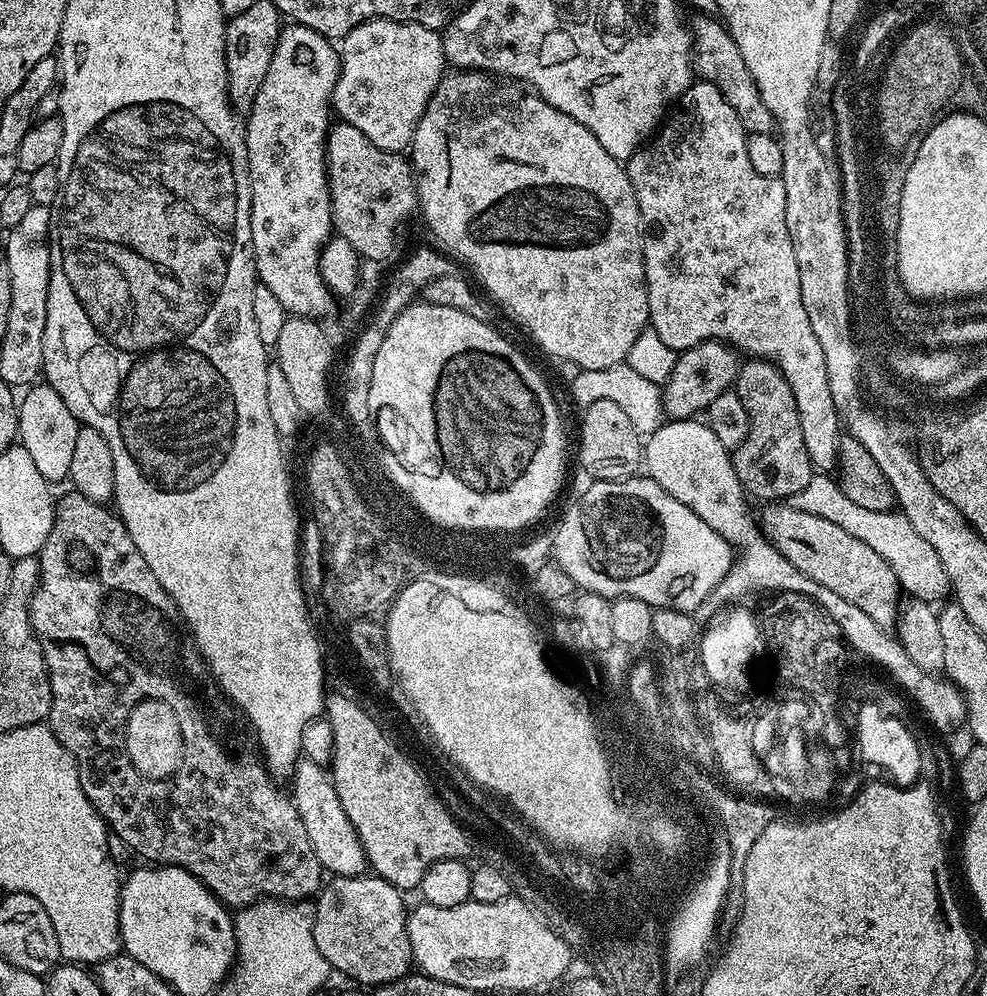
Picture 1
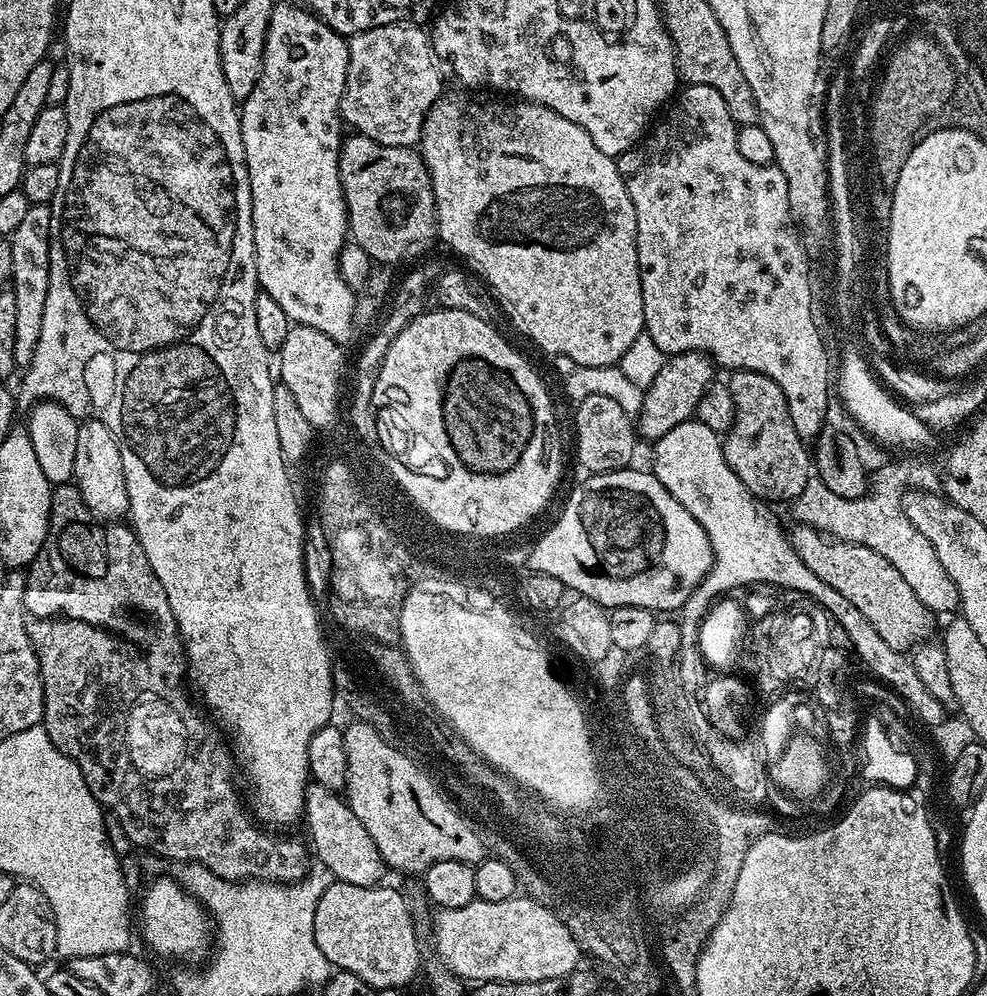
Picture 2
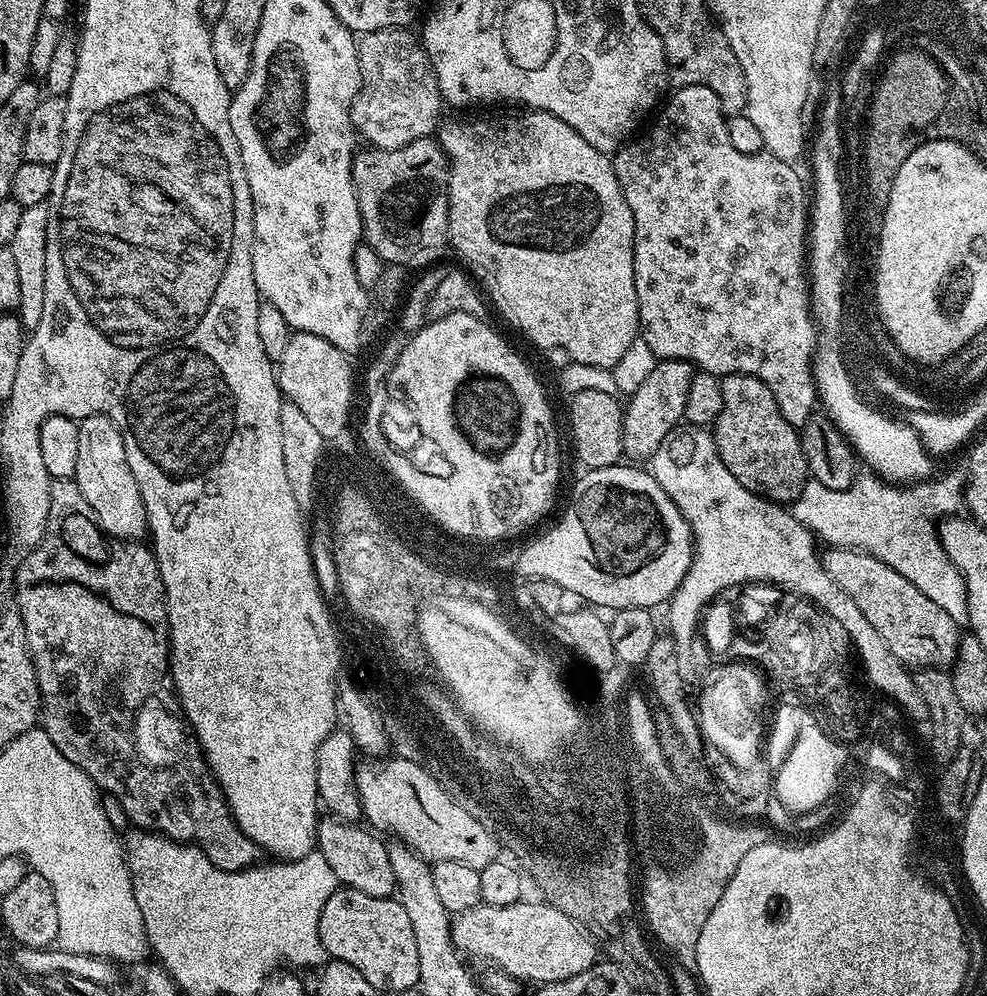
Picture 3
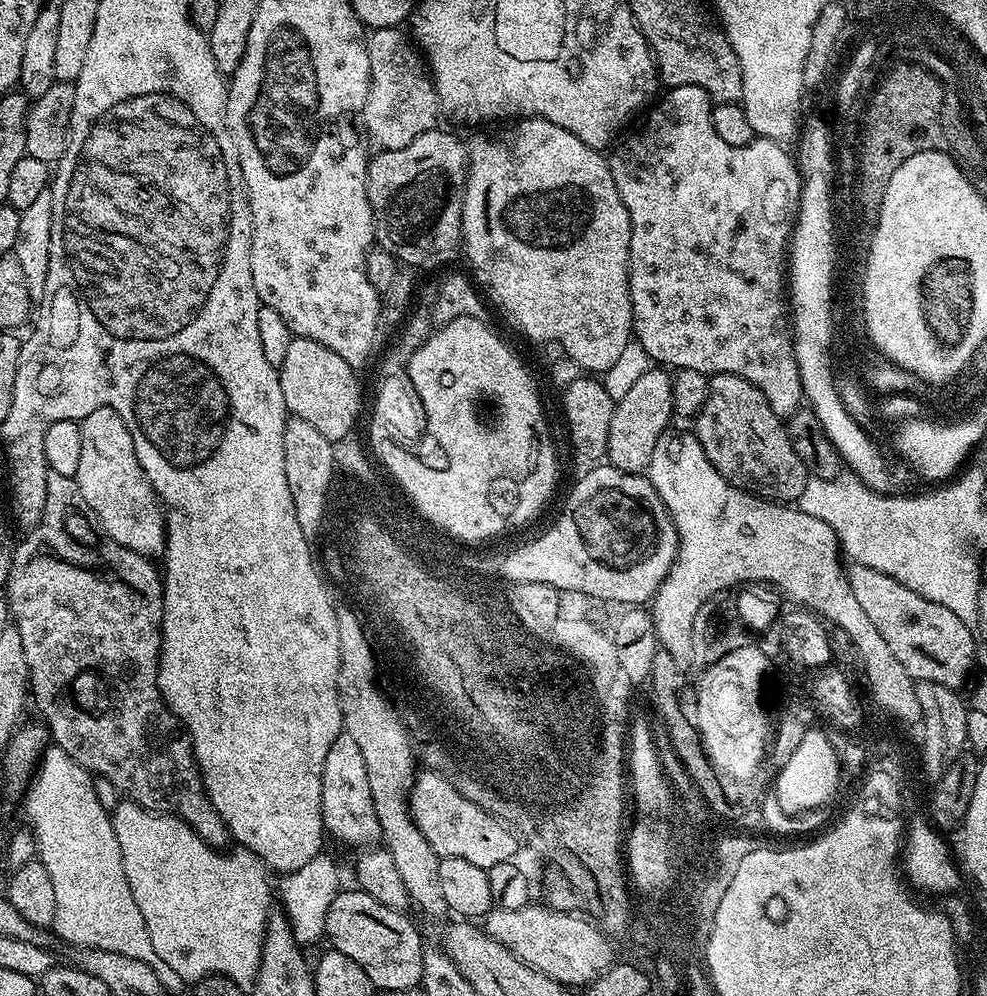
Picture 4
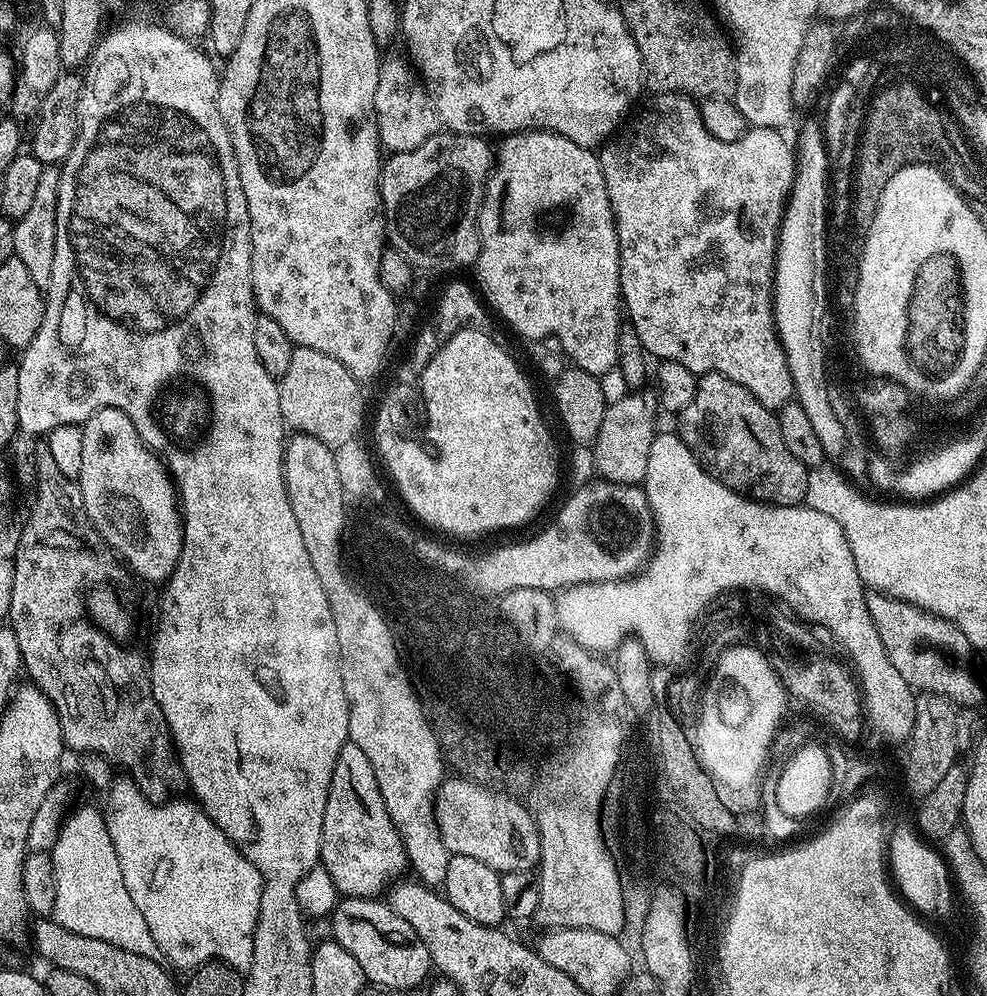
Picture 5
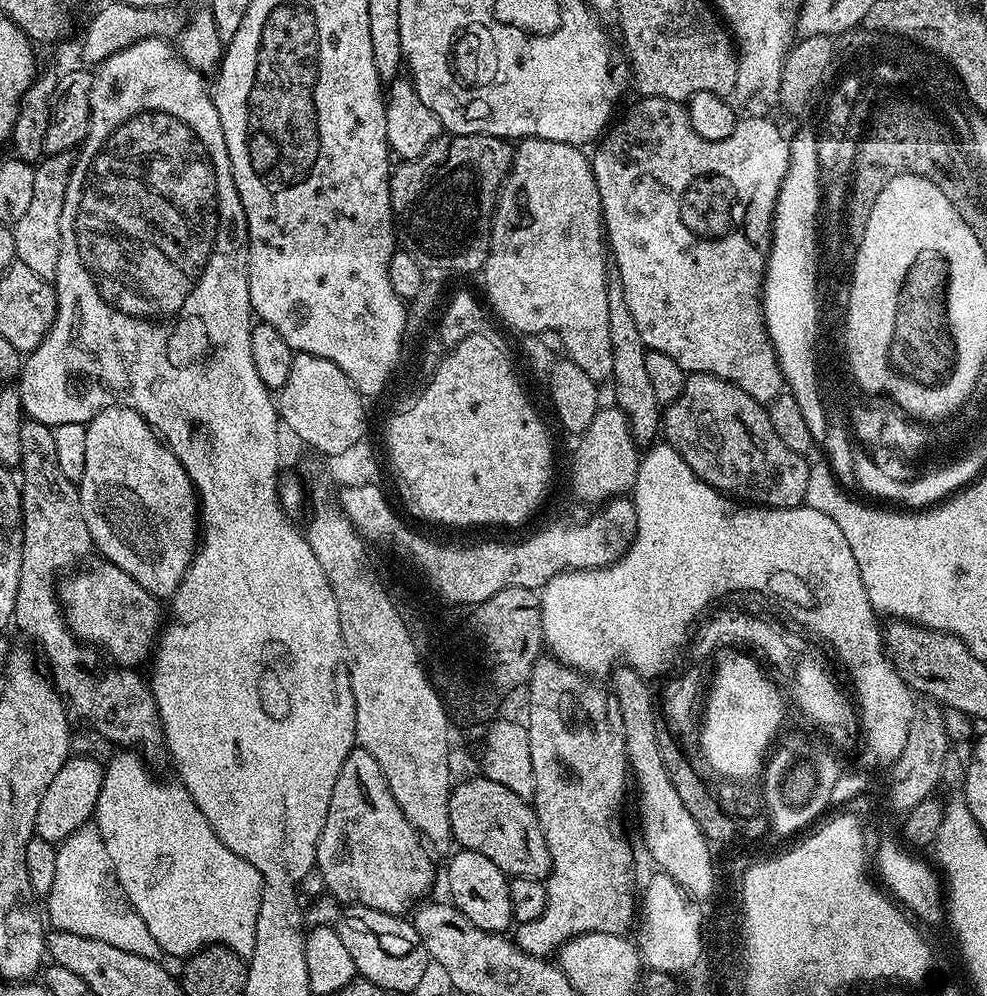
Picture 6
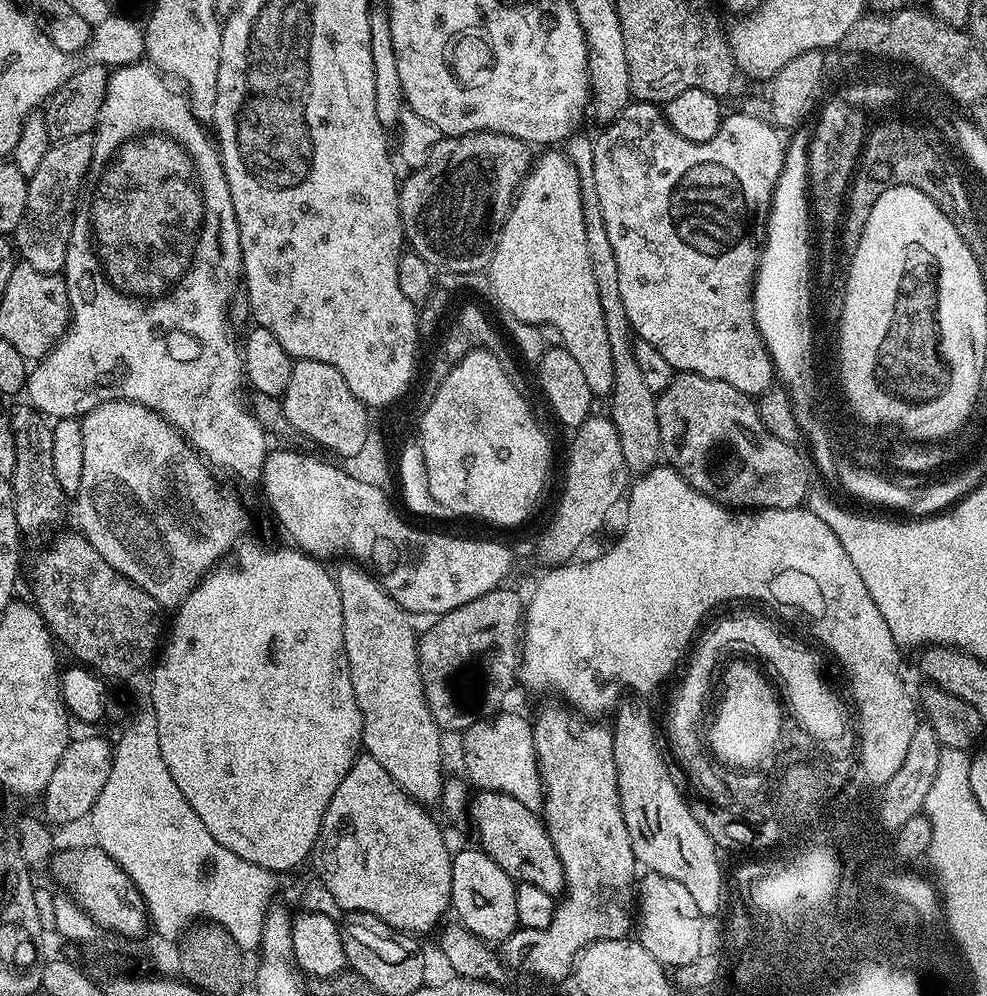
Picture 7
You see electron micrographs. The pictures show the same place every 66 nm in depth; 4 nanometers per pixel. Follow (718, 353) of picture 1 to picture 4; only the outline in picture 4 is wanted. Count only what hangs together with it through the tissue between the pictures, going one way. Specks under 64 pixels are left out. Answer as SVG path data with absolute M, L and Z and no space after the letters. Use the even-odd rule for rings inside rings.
M649 367L648 372L642 374L642 378L634 383L626 396L616 401L616 409L610 418L607 463L623 472L647 473L654 446L658 446L658 438L669 431L671 424L668 423L674 420L673 402L672 376L663 367Z

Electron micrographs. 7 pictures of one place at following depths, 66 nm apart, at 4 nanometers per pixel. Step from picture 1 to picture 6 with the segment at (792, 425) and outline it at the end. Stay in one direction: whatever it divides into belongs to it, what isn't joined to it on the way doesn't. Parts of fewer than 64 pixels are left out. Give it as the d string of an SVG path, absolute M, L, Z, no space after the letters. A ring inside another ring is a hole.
M711 372L685 375L682 394L663 409L662 436L699 480L729 498L766 508L804 504L809 461L791 452L774 434L767 407L728 380Z

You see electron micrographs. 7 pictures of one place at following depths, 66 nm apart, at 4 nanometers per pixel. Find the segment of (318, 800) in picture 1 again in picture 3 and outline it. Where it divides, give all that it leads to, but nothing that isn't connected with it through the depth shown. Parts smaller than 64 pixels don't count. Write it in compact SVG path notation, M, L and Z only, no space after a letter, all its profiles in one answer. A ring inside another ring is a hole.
M332 814L325 817L316 826L316 848L322 858L326 858L330 870L334 870L337 881L343 887L370 894L374 898L391 897L396 891L396 879L394 870L390 870L388 844L380 841L375 831L367 827L359 828L359 823L339 819Z

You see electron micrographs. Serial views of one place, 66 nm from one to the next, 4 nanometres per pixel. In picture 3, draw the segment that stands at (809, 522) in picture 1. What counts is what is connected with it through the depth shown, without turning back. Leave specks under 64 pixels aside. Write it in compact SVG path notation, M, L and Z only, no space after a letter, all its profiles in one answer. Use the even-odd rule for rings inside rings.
M829 547L827 551L822 556L826 574L830 574L841 590L854 598L854 606L862 610L866 622L878 630L882 642L886 642L890 652L905 667L918 670L951 667L956 660L962 628L950 618L950 614L946 614L946 610L942 610L942 606L938 606L938 602L926 598L914 582L906 582L898 570L870 554L857 552L855 548Z

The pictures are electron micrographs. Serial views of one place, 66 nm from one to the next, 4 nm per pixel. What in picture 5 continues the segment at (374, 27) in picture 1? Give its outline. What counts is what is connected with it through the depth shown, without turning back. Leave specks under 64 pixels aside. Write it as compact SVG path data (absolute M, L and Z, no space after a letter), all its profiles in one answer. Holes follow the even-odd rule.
M392 56L381 59L378 86L374 90L374 112L381 145L389 153L414 150L426 142L426 138L436 135L441 127L436 116L424 81L420 79L415 67L407 59L399 60Z

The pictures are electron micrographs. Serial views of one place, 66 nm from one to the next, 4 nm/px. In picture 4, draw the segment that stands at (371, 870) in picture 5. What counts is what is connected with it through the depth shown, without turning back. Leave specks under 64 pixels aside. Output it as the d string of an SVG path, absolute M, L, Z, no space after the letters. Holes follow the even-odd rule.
M346 731L334 738L334 744L326 753L326 766L322 766L322 818L325 833L340 844L372 846L380 840L380 823L370 794L366 766L358 745Z

